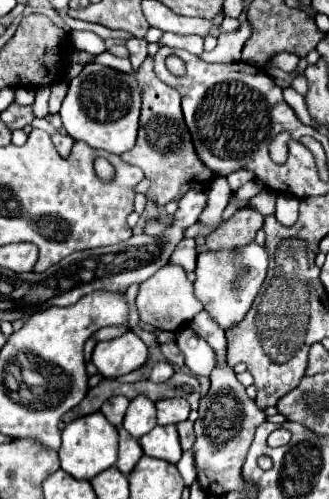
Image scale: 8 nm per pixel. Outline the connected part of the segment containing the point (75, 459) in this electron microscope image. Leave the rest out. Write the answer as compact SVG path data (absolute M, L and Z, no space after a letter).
M101 411L71 421L63 429L63 445L59 449L61 469L75 479L93 479L97 473L109 469L117 461L117 429L111 425Z

